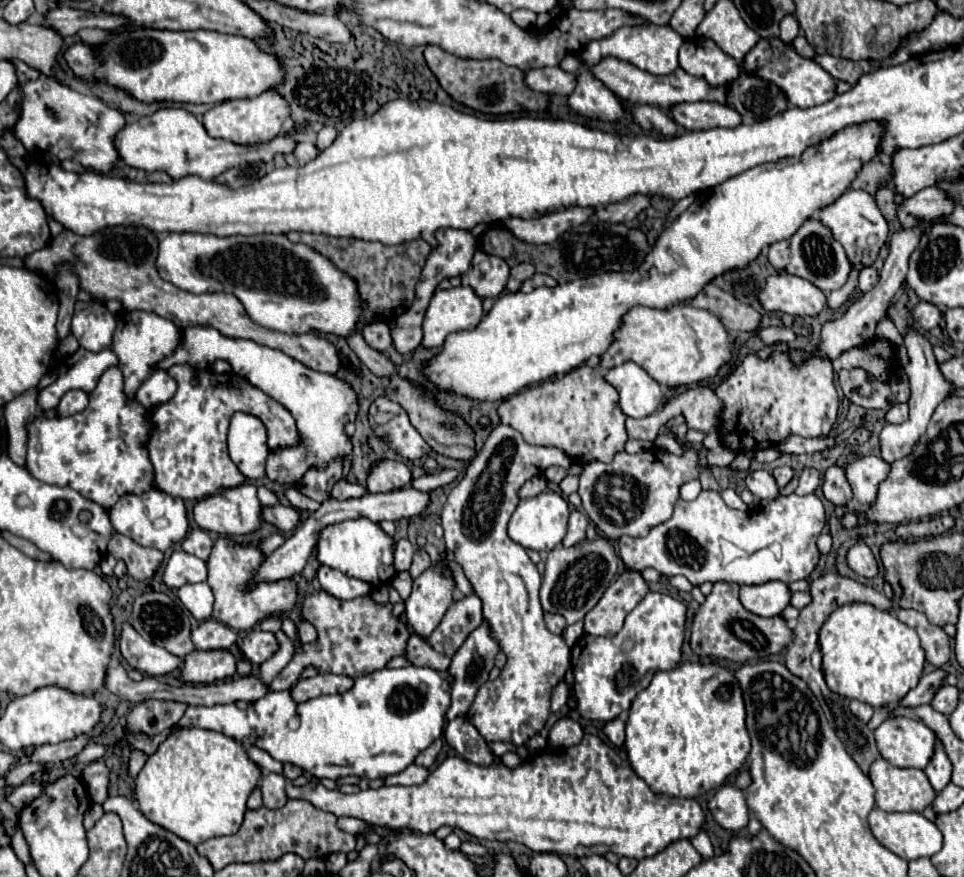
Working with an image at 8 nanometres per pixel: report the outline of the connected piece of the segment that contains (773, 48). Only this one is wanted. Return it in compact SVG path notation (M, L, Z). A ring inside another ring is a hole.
M780 38L760 40L744 58L742 68L750 74L760 76L762 80L770 80L776 86L780 86L786 92L790 104L794 104L798 108L812 108L816 104L824 104L824 102L832 100L832 96L836 96L836 80L824 68L820 68L814 60L798 56L796 50L788 44L784 44Z

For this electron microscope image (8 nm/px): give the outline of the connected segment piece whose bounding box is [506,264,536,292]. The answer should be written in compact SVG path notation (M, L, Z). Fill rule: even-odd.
M518 264L518 266L514 266L512 272L510 272L510 280L508 280L508 286L506 286L506 288L508 288L510 292L520 290L520 284L522 284L524 280L528 280L534 272L536 272L536 270L534 270L532 264Z

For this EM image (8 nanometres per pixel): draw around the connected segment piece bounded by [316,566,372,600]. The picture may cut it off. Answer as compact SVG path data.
M320 566L318 572L316 572L316 578L318 578L324 592L328 592L336 598L342 598L342 600L352 600L356 596L366 596L372 590L372 586L368 582L348 578L342 572L338 572L334 568L328 568L328 566Z

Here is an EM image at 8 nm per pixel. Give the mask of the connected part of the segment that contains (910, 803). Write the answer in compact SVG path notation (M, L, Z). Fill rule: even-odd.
M884 758L872 762L870 780L876 788L876 806L886 812L922 812L936 798L924 770L894 768Z

